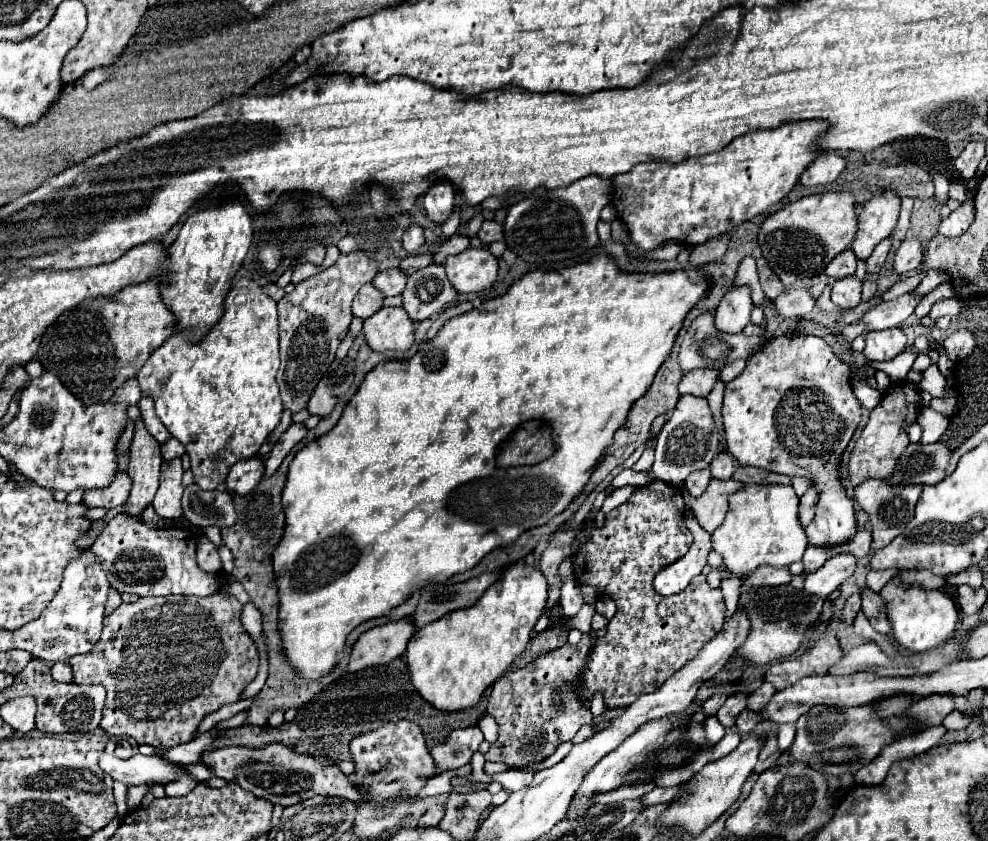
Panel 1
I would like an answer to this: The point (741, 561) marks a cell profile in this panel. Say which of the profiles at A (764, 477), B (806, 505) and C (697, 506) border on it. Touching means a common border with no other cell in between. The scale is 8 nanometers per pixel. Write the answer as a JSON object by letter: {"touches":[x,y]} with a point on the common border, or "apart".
{"A":{"touches":[768,483]},"B":{"touches":[798,514]},"C":{"touches":[728,508]}}

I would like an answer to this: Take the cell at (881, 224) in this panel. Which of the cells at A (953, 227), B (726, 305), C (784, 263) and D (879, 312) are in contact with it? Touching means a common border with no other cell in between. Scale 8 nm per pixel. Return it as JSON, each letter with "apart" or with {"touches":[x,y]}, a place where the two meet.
{"A":"apart","B":"apart","C":{"touches":[856,225]},"D":"apart"}

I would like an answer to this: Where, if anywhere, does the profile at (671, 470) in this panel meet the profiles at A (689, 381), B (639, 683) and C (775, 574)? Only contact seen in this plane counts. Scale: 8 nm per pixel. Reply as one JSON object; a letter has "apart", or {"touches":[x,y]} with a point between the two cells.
{"A":{"touches":[694,394]},"B":{"touches":[661,480]},"C":"apart"}

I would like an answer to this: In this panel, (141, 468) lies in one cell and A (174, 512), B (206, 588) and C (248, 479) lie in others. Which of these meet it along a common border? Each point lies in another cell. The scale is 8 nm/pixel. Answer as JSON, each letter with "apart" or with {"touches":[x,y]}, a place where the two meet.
{"A":{"touches":[158,481]},"B":{"touches":[132,515]},"C":"apart"}

